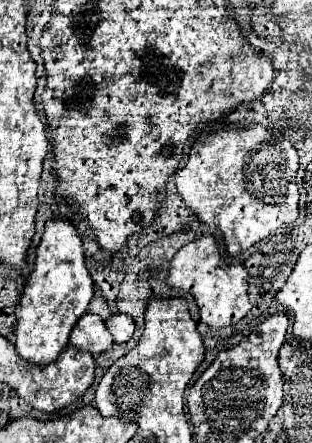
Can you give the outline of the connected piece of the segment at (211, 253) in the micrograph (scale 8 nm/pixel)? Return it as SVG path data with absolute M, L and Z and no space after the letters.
M212 235L200 237L184 245L172 259L168 271L168 285L176 289L186 289L194 295L200 307L202 321L210 327L222 329L238 323L250 309L248 301L248 271L242 263L226 263Z

